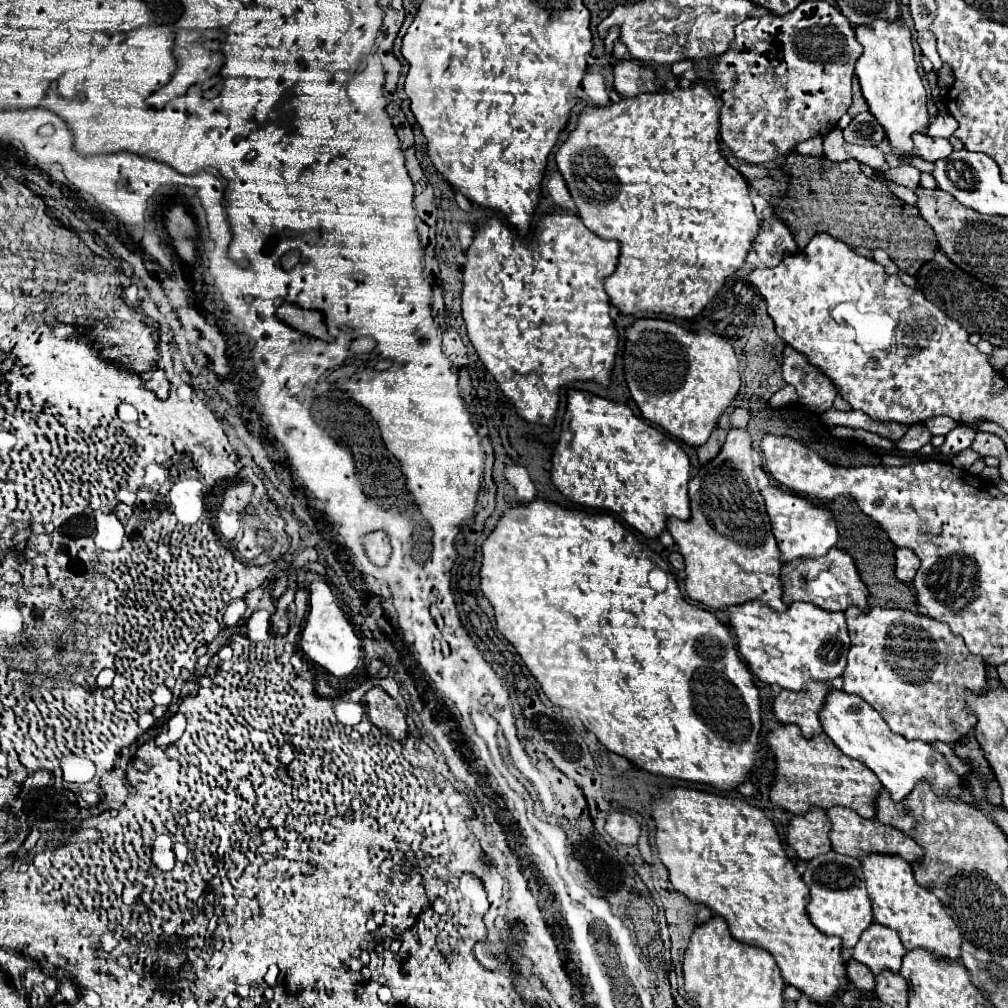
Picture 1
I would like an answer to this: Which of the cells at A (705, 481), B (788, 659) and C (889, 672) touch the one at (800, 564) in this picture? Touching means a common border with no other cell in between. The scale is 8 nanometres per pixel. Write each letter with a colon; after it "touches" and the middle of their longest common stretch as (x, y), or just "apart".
A: touches (781, 586)
B: touches (816, 605)
C: touches (858, 607)

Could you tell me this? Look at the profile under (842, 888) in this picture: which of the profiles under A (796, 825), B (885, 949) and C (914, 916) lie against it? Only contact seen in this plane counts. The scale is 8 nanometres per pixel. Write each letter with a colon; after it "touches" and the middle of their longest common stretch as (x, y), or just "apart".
A: touches (819, 854)
B: touches (861, 933)
C: touches (866, 889)

